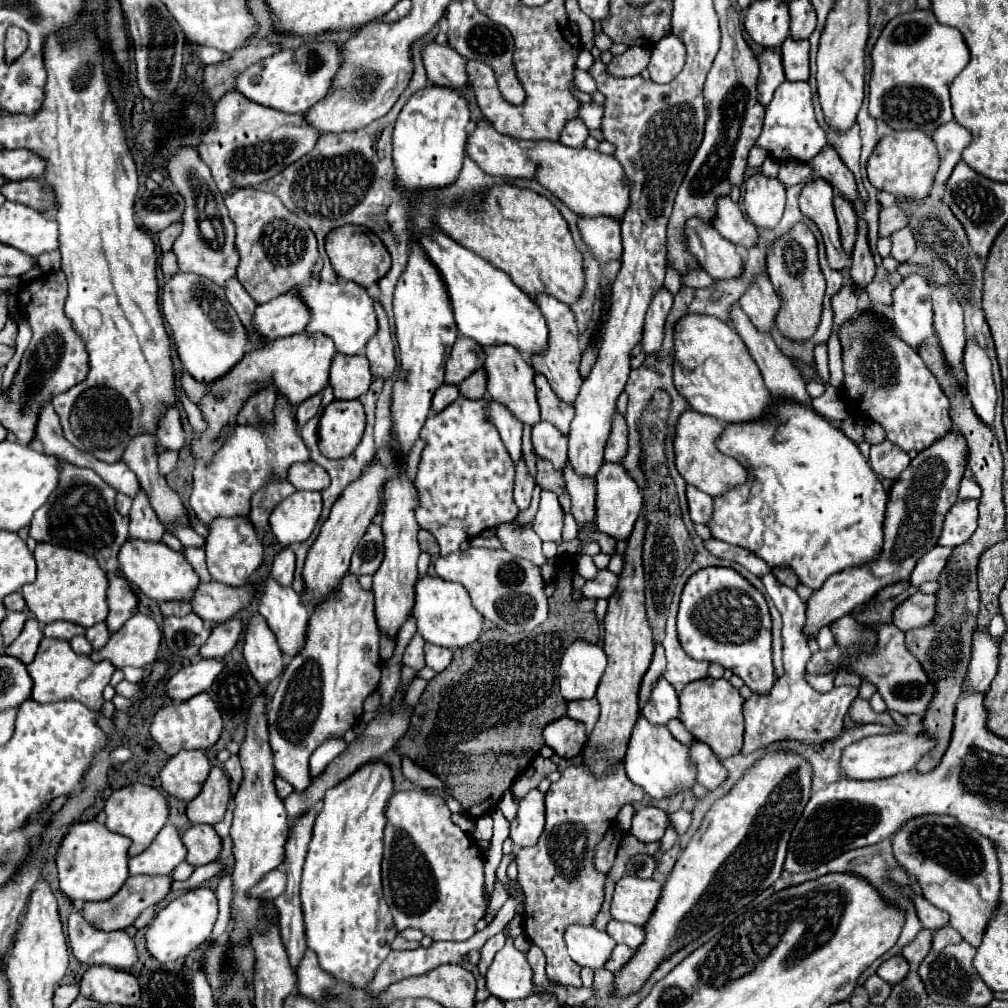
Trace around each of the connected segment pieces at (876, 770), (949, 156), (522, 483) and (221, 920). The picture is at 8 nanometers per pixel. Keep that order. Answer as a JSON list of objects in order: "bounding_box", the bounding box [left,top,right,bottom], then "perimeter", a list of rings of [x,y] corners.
[{"bounding_box":[840,732,934,780],"perimeter":[[[890,732],[882,736],[868,736],[844,748],[840,758],[840,770],[850,780],[876,780],[876,778],[890,778],[908,770],[914,770],[916,762],[930,752],[934,740],[922,734],[906,734],[906,732]]]},{"bounding_box":[932,122,970,184],"perimeter":[[[950,122],[950,124],[942,124],[942,128],[938,128],[932,134],[932,138],[940,154],[940,170],[936,174],[936,184],[944,184],[950,172],[954,170],[954,164],[962,160],[962,150],[970,142],[970,132],[966,132],[966,128],[962,128],[960,124]]]},{"bounding_box":[514,454,536,510],"perimeter":[[[522,454],[522,458],[518,460],[518,464],[514,464],[514,466],[516,466],[516,476],[514,476],[514,500],[516,500],[516,506],[518,506],[520,510],[526,510],[526,508],[530,506],[536,480],[530,476],[530,472],[528,472],[528,468],[526,468],[524,454]]]},{"bounding_box":[209,870,232,942],"perimeter":[[[226,870],[220,876],[220,882],[216,886],[216,896],[218,896],[218,922],[214,926],[209,938],[209,942],[218,941],[226,932],[228,922],[230,922],[230,908],[232,908],[232,870]]]}]

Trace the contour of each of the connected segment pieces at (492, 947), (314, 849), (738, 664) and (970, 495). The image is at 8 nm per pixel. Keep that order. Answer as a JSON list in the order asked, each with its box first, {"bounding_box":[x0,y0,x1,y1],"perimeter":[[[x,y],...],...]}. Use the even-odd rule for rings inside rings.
[{"bounding_box":[478,932,506,976],"perimeter":[[[500,932],[500,934],[492,936],[492,938],[484,944],[484,948],[482,948],[482,960],[480,960],[480,964],[478,964],[482,976],[486,974],[486,968],[490,966],[490,960],[494,960],[494,954],[504,948],[504,942],[506,942],[506,936],[504,936],[504,932]]]},{"bounding_box":[300,760,398,986],"perimeter":[[[384,760],[362,764],[330,788],[324,796],[324,808],[314,820],[302,874],[300,898],[308,948],[318,954],[324,970],[360,986],[370,982],[378,964],[390,954],[390,944],[398,934],[380,884],[384,810],[392,794],[392,768]]]},{"bounding_box":[678,568,776,694],"perimeter":[[[702,568],[686,582],[678,610],[678,638],[688,656],[722,664],[738,674],[756,694],[770,692],[776,682],[768,604],[764,596],[736,570]]]},{"bounding_box":[960,478,980,500],"perimeter":[[[964,478],[960,484],[960,500],[978,500],[980,498],[980,488],[974,484],[974,480]]]}]

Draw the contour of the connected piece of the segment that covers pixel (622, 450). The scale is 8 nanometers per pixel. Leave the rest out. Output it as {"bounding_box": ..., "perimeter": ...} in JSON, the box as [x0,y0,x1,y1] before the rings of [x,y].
{"bounding_box":[604,412,628,462],"perimeter":[[[616,412],[612,416],[612,430],[606,442],[606,450],[604,450],[604,458],[608,462],[620,462],[626,456],[626,448],[628,448],[628,428],[626,428],[626,420],[620,412]]]}

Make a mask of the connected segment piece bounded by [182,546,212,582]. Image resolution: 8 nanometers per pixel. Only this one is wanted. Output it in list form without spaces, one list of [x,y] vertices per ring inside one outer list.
[[[184,546],[184,552],[186,560],[190,562],[190,566],[194,568],[194,572],[200,576],[200,582],[210,582],[210,574],[208,574],[208,568],[206,568],[206,562],[204,562],[204,548],[196,548],[196,546]]]

